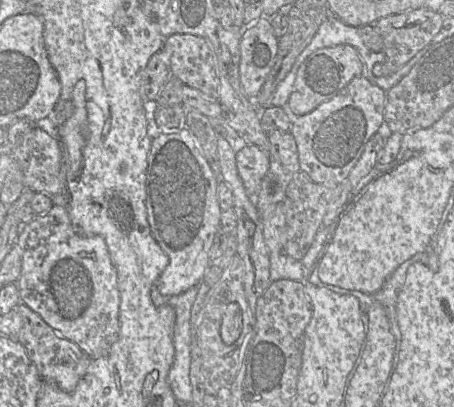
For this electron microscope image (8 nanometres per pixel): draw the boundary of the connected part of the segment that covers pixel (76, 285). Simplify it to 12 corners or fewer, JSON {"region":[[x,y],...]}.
{"region":[[60,205],[23,224],[21,302],[92,359],[120,332],[101,236]]}

